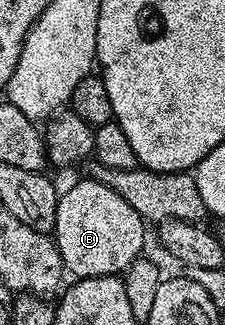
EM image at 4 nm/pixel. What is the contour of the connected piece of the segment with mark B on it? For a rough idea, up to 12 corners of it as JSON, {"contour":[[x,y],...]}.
{"contour":[[82,178],[57,200],[52,237],[77,280],[124,275],[147,223]]}

